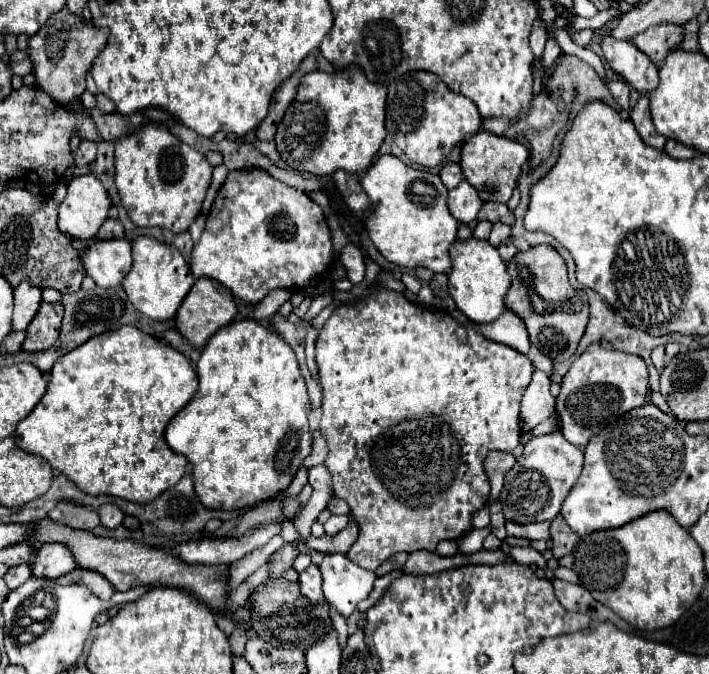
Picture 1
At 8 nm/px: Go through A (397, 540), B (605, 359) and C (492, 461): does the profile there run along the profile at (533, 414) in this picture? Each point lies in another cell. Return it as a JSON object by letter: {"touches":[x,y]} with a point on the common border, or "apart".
{"A":{"touches":[521,400]},"B":{"touches":[554,406]},"C":"apart"}

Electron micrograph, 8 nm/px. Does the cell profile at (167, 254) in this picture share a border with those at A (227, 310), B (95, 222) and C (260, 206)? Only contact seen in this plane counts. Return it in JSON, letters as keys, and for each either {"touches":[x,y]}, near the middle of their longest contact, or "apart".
{"A":{"touches":[183,300]},"B":"apart","C":{"touches":[191,271]}}

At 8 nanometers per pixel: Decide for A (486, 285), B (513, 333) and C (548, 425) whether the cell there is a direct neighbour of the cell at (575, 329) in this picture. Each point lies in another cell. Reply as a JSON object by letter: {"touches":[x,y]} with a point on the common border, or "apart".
{"A":{"touches":[510,285]},"B":{"touches":[522,322]},"C":"apart"}

